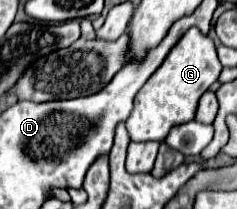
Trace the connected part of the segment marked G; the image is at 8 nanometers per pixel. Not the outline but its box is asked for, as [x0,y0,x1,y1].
[127,28,221,142]

